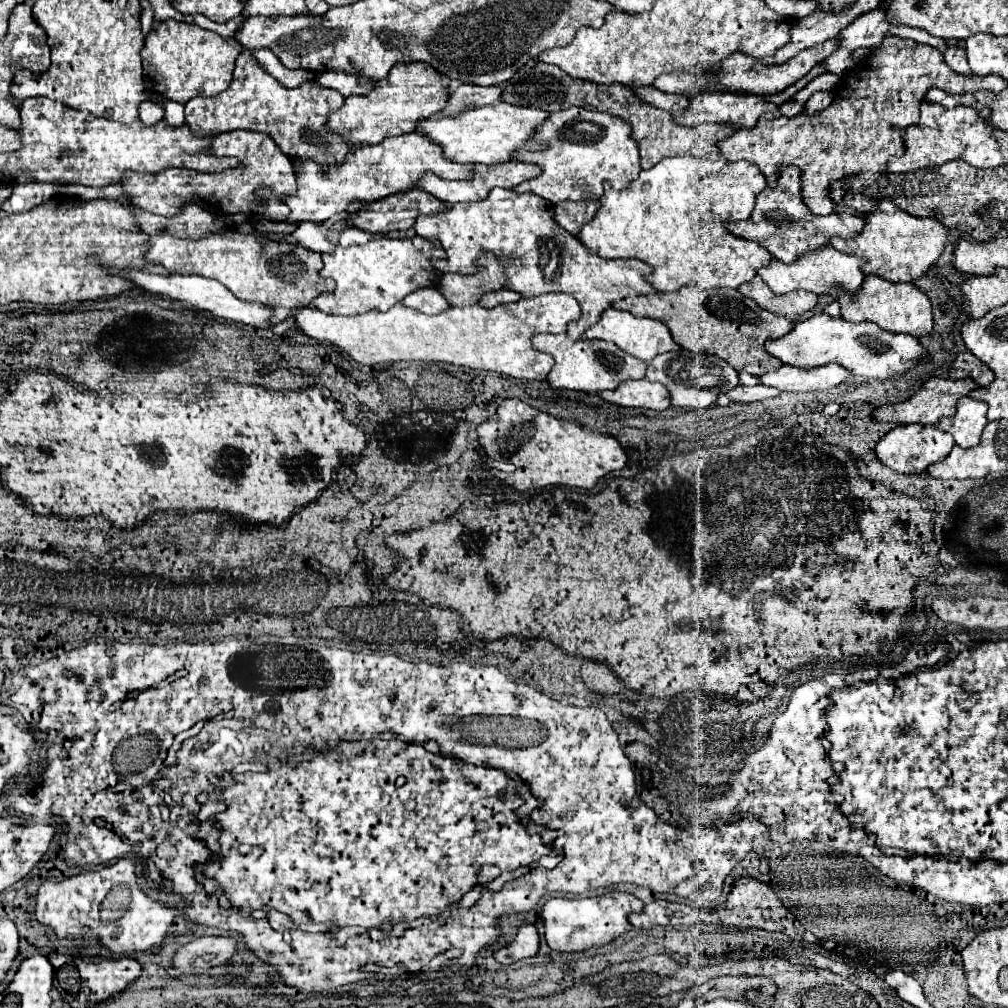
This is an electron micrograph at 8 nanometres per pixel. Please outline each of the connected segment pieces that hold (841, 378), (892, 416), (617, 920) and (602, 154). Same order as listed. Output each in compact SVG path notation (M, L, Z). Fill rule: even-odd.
M835 363L819 365L819 367L781 365L761 375L759 381L779 391L823 391L823 389L831 389L839 383L849 381L849 377L851 373L847 373L847 369Z
M933 377L933 379L925 381L921 385L921 389L913 397L909 397L907 401L895 403L895 405L883 405L883 407L873 409L873 419L879 421L879 423L895 423L895 425L901 425L901 423L935 425L941 417L955 415L957 399L969 395L969 391L973 391L975 387L977 385L975 385L973 379L939 379L939 377Z
M615 893L617 897L611 899L589 899L589 897L577 897L577 899L565 899L565 897L551 897L545 901L541 909L541 917L545 923L545 939L547 945L555 951L583 951L591 947L601 947L627 929L631 929L627 921L627 913L641 911L643 901L637 899L631 893Z
M569 107L551 113L539 127L535 127L529 141L537 145L547 143L547 147L531 151L525 143L513 153L513 159L539 165L541 173L513 189L519 193L541 195L551 203L567 199L599 199L603 195L603 181L611 181L615 189L625 189L641 171L637 143L631 139L631 127L621 119L587 111L583 107Z

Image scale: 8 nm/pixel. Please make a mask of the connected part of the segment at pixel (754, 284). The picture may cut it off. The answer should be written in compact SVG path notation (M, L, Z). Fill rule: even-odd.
M757 275L753 281L743 283L739 287L739 293L745 297L751 297L761 309L771 311L775 315L785 315L787 319L797 319L799 315L811 311L817 305L817 295L811 291L791 291L787 295L775 295Z

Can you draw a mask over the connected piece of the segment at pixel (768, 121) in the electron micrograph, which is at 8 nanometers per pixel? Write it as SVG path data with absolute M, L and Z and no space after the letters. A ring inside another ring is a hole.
M887 35L883 43L869 53L871 61L865 61L865 77L861 75L855 77L853 81L847 83L849 91L843 91L841 97L835 97L833 103L817 113L799 113L795 117L773 117L771 113L765 113L759 117L757 125L749 131L735 131L731 137L719 141L719 153L727 161L739 161L747 159L755 163L761 173L767 177L767 187L775 189L779 185L779 169L783 165L793 165L801 169L801 193L803 193L803 203L809 207L811 213L815 215L829 215L835 207L835 203L829 197L829 183L857 175L861 171L887 171L887 159L893 155L903 153L903 143L901 143L901 131L909 125L915 125L919 121L919 105L923 101L923 93L927 93L927 87L937 85L939 89L947 93L973 93L979 89L987 91L1003 91L1007 83L1001 77L987 75L987 77L965 77L949 69L949 65L943 59L943 53L937 51L931 45L917 43L913 39L901 39L895 35Z

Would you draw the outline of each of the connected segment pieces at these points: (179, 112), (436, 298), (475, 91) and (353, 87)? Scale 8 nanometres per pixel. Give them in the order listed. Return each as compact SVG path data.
M153 95L151 101L153 103L159 103L165 109L165 121L169 125L175 125L177 127L177 125L181 125L185 121L185 117L183 117L183 105L175 103L175 101L171 101L171 99L163 97L163 95Z
M425 287L425 289L419 289L419 291L409 293L403 299L403 305L413 307L413 309L419 309L419 311L423 311L427 315L435 315L435 313L441 313L443 309L449 309L451 307L445 301L445 297L435 287Z
M461 83L451 97L451 111L447 113L455 113L455 109L463 109L465 105L491 105L501 101L501 97L503 97L503 87L499 85L481 87L481 85Z
M319 73L315 79L321 85L337 89L343 97L347 97L351 93L363 95L373 85L373 79L365 79L365 77L357 77L357 75L347 75L347 73Z

